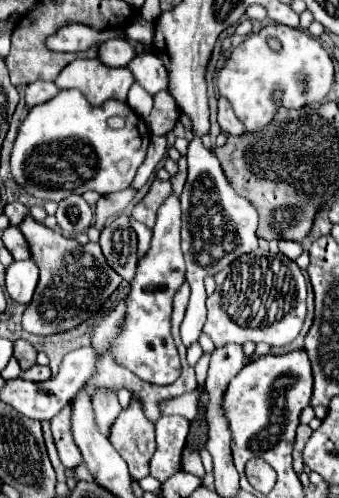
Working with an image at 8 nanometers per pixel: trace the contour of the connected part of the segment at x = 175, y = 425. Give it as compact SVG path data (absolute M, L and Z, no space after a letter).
M162 416L156 422L156 454L150 462L150 474L158 482L166 482L180 472L180 458L184 450L184 438L188 436L190 422L180 416Z

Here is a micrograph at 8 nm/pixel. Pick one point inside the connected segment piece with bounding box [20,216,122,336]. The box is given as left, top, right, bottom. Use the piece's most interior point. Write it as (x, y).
(75, 281)

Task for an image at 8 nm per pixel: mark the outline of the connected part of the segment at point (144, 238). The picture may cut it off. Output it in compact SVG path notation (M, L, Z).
M130 220L130 224L132 224L132 228L134 228L134 230L136 230L136 234L138 234L138 256L142 258L142 254L146 254L148 246L150 246L152 230L150 230L150 228L146 228L144 224L136 222L136 220Z

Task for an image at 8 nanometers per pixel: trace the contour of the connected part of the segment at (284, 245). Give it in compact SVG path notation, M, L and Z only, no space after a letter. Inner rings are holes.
M282 240L282 242L278 242L278 248L280 248L280 252L282 252L284 256L294 258L294 260L302 254L300 242L294 242L294 240Z

